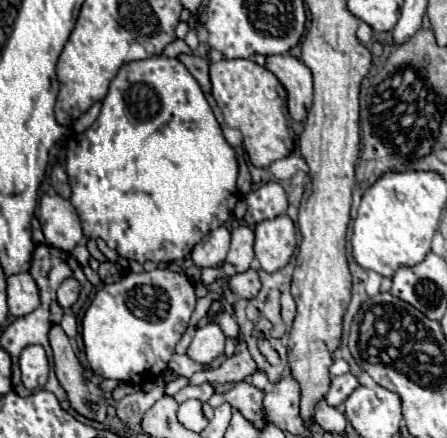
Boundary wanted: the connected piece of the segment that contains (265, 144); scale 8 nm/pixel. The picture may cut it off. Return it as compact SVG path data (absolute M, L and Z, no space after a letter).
M221 59L217 63L211 63L211 83L213 83L213 97L217 105L223 109L225 123L243 133L243 147L255 167L269 167L273 161L283 159L293 151L295 143L293 143L293 135L289 133L287 117L283 111L285 99L283 93L279 95L281 91L279 79L269 69L257 65L251 59Z

